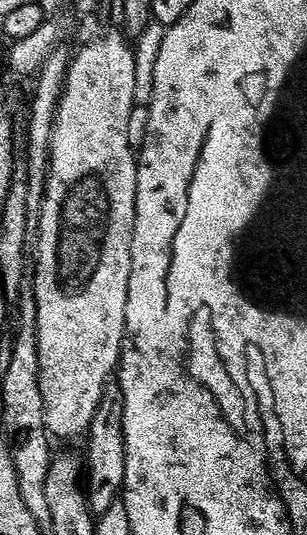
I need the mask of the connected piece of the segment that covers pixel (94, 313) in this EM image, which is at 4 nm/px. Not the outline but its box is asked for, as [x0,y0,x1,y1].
[30,29,138,438]

